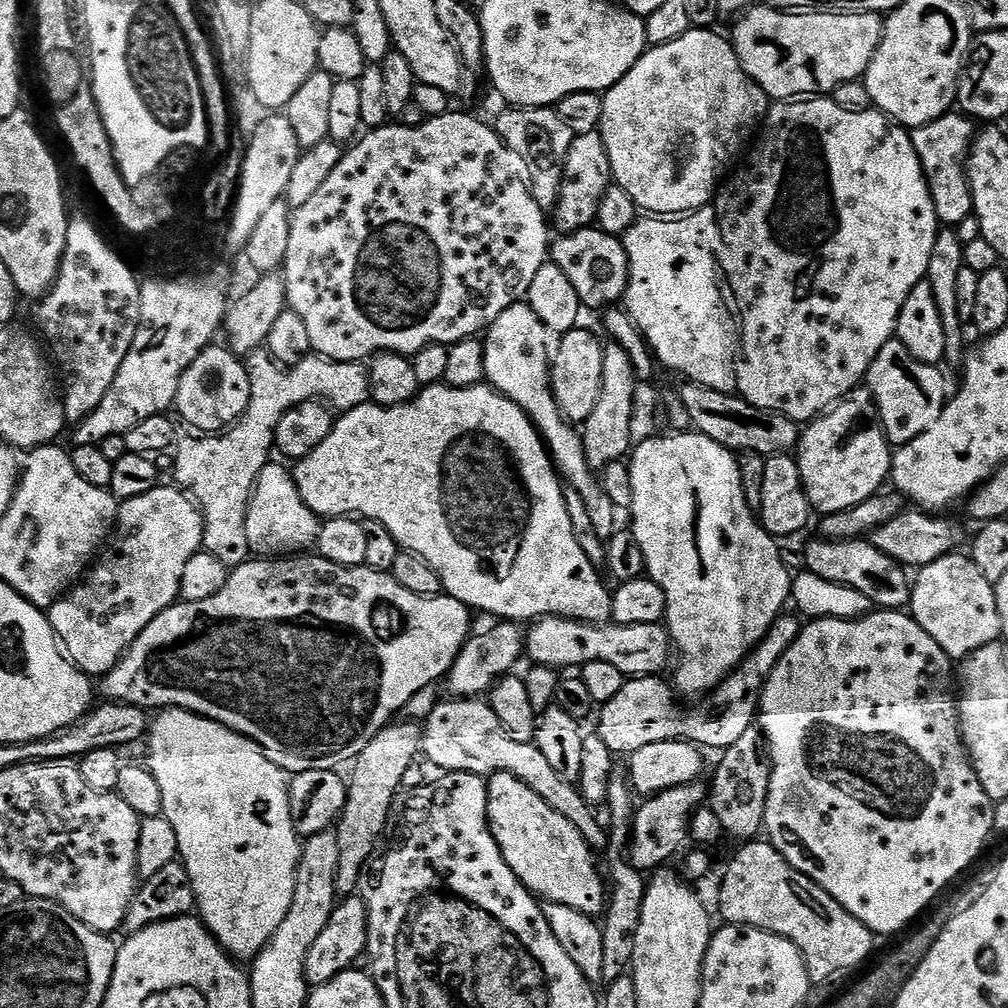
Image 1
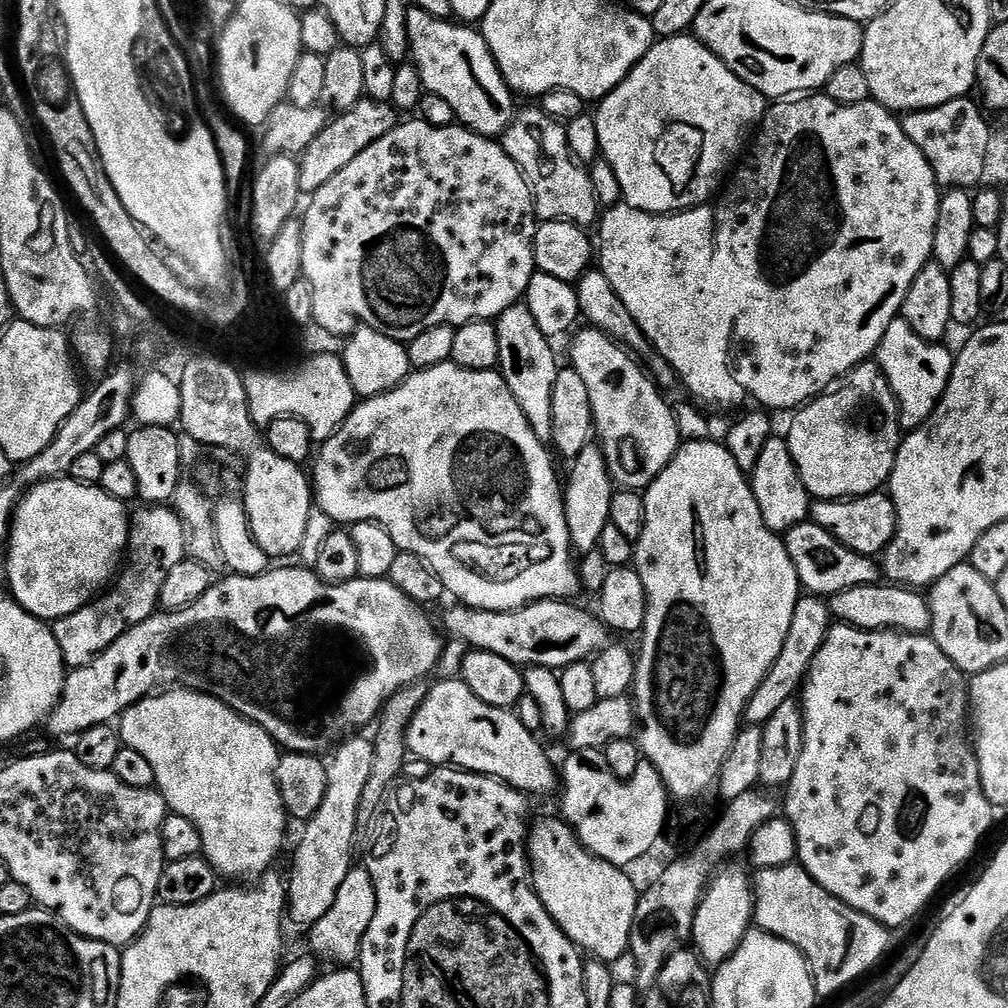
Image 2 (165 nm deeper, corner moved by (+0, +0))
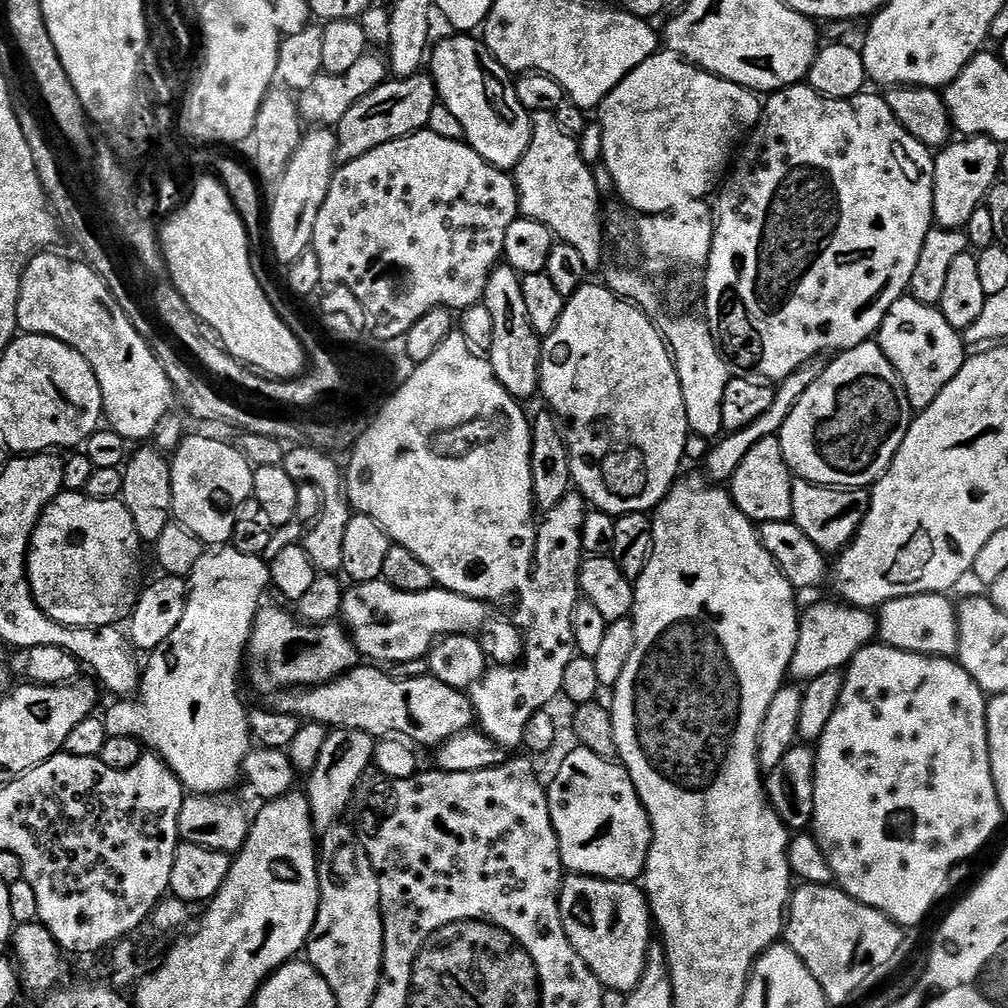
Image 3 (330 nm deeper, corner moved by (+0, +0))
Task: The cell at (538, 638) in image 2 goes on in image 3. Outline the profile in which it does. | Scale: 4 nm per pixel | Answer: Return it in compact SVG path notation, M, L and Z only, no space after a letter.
M381 578L365 584L353 583L351 587L345 591L344 601L340 607L343 627L352 637L352 642L361 657L369 656L372 659L369 661L379 662L384 666L425 658L436 642L445 636L471 636L479 633L486 618L485 601L475 600L457 592L448 592L439 586L434 586L425 592L403 592Z

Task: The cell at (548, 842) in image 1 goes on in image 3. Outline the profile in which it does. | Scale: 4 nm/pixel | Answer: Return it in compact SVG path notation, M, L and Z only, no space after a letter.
M568 874L560 885L560 913L570 946L574 946L582 962L586 962L588 969L600 979L605 989L625 994L634 991L640 984L648 961L648 946L654 940L654 921L648 910L647 895L632 882Z

